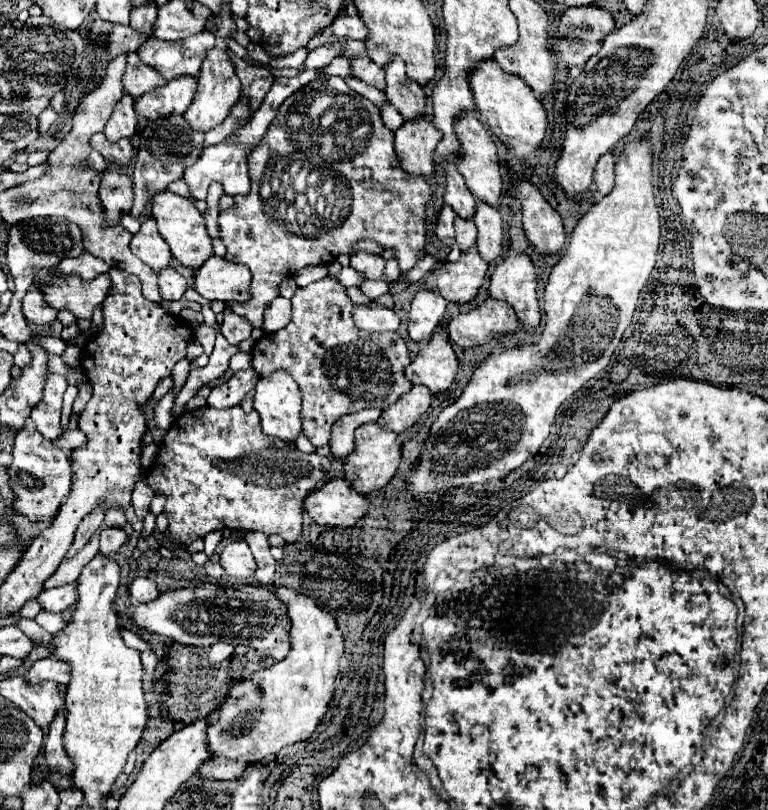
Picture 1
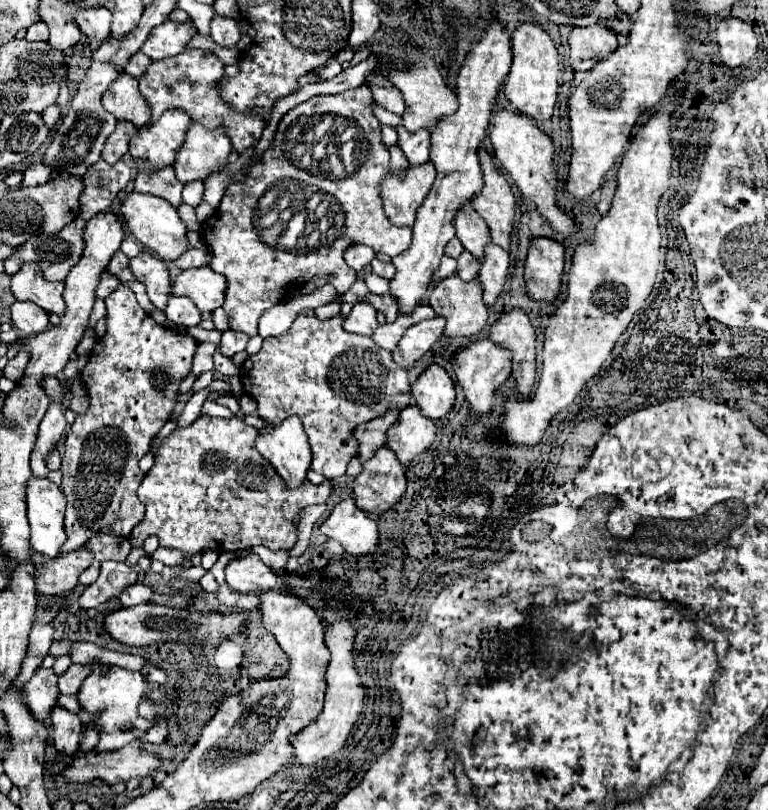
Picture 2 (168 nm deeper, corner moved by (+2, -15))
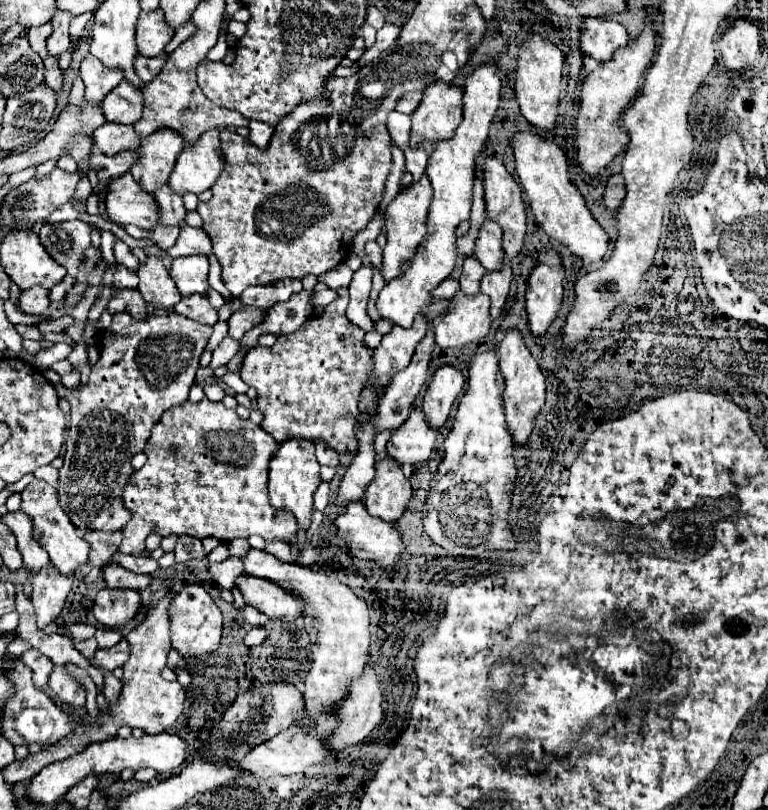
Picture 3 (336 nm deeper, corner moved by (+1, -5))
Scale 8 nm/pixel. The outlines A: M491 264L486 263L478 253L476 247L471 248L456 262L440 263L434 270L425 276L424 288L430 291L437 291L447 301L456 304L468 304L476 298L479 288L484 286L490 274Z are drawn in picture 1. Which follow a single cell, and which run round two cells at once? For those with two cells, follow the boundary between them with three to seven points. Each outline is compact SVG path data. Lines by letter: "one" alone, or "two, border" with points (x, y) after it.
A: one

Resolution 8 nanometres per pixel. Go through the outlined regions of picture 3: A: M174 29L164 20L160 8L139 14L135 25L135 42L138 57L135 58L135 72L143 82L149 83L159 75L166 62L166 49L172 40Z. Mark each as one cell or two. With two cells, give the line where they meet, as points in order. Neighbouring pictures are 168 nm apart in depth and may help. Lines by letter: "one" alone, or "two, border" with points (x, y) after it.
A: two, border (164, 53), (156, 56), (138, 55)

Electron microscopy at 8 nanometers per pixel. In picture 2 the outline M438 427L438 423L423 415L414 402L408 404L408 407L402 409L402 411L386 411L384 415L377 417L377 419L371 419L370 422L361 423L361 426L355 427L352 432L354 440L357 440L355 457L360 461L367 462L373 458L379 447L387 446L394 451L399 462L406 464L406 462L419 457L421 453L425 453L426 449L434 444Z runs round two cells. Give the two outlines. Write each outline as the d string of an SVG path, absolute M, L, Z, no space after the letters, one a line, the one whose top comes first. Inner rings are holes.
M412 402L399 411L398 420L389 427L385 446L394 451L399 462L406 464L434 444L438 427L438 423L423 415Z
M386 411L384 415L371 419L370 422L361 423L353 430L353 438L357 440L356 459L367 462L371 460L379 447L385 446L386 432L396 420L399 411Z

